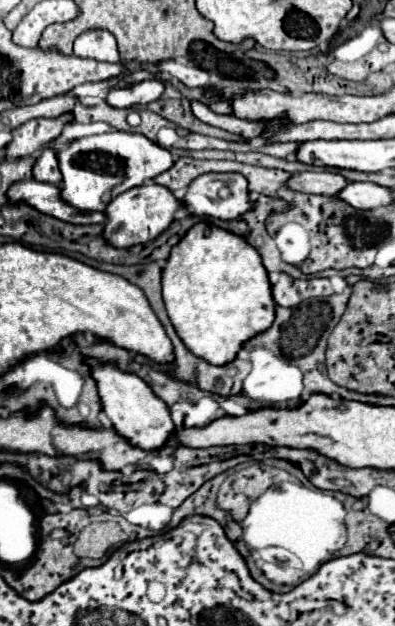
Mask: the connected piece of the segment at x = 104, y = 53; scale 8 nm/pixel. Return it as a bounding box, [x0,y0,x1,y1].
[75,28,119,62]

